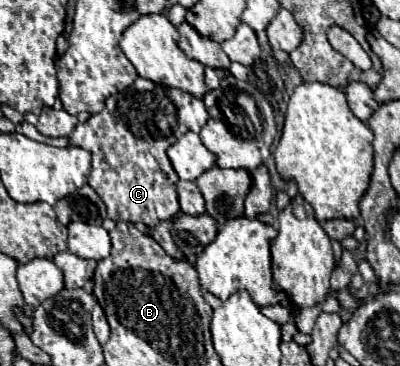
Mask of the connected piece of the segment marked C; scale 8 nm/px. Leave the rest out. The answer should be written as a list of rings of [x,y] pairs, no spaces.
[[[138,77],[128,89],[108,97],[104,111],[92,115],[86,123],[78,123],[68,137],[70,145],[82,147],[92,153],[92,171],[88,185],[102,197],[112,221],[144,221],[146,225],[154,227],[158,221],[172,219],[180,211],[174,191],[178,175],[174,173],[174,167],[166,155],[170,143],[168,139],[164,139],[164,135],[160,135],[160,131],[148,131],[148,127],[154,125],[150,121],[164,123],[164,129],[160,131],[180,137],[186,131],[200,133],[200,129],[208,121],[208,113],[202,99],[196,99],[180,89],[164,87],[150,79]]]

